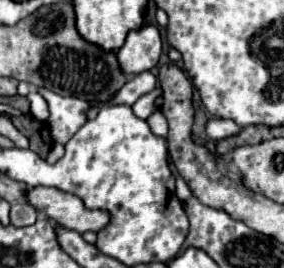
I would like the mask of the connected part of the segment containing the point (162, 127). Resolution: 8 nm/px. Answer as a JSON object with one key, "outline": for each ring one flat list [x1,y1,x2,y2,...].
{"outline":[[155,109,155,111,151,113,151,117,147,119,147,123,149,123,151,133,153,133,155,137,161,137,161,139,165,141,165,145,167,145,167,121,165,121,163,113,161,113,159,109]]}

